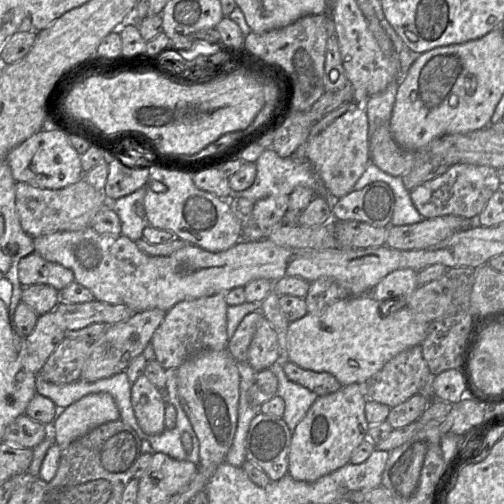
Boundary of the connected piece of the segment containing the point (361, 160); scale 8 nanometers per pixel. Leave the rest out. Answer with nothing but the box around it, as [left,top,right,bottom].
[305,104,370,198]

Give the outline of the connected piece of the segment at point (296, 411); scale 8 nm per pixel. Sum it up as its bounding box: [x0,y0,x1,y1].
[269,359,319,433]

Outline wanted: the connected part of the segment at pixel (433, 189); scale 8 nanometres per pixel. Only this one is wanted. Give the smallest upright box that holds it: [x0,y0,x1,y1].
[410,164,501,220]

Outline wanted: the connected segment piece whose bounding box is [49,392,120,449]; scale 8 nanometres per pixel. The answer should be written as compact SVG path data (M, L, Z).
M106 392L92 393L82 397L80 400L69 405L65 409L59 409L59 412L49 426L55 443L61 449L66 448L71 442L84 436L92 429L107 422L120 419L120 413L113 397Z

